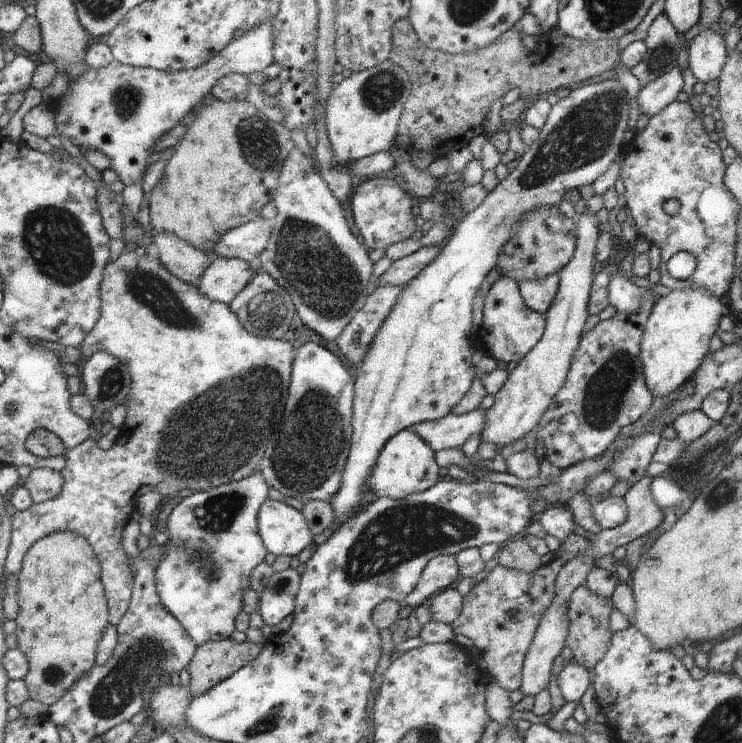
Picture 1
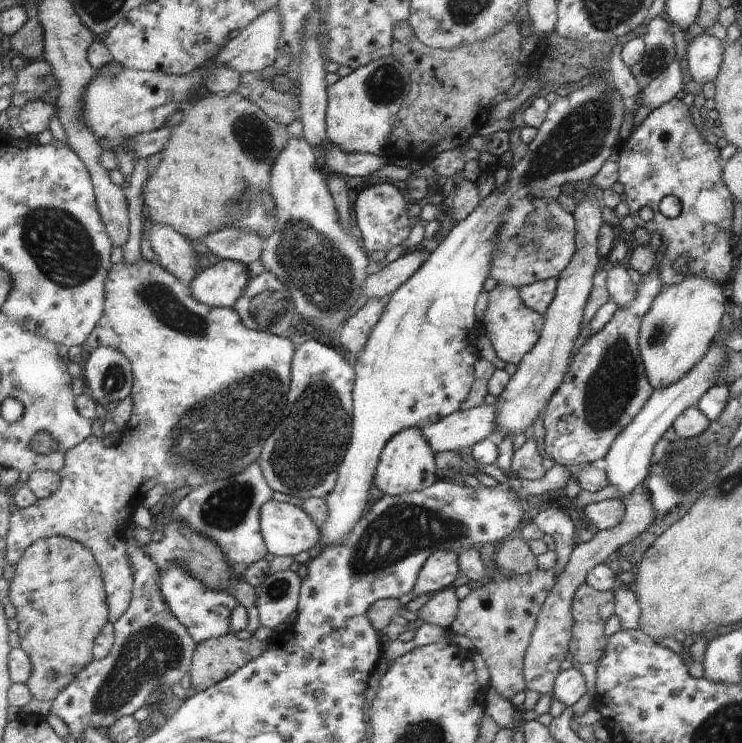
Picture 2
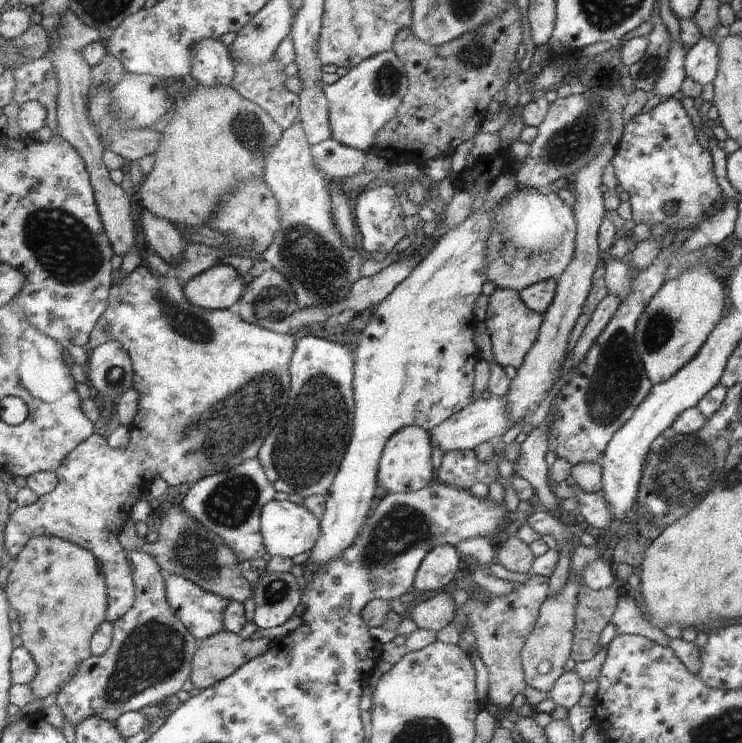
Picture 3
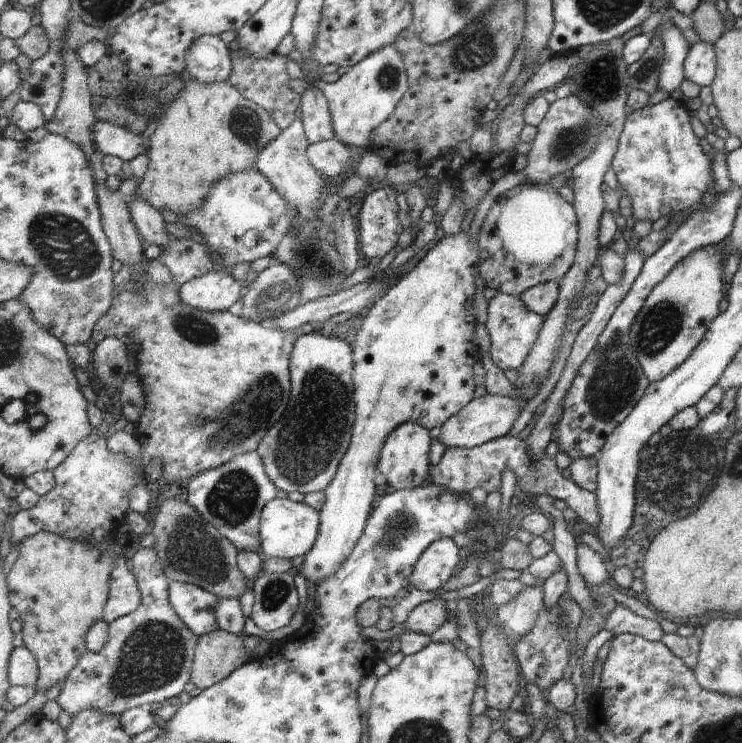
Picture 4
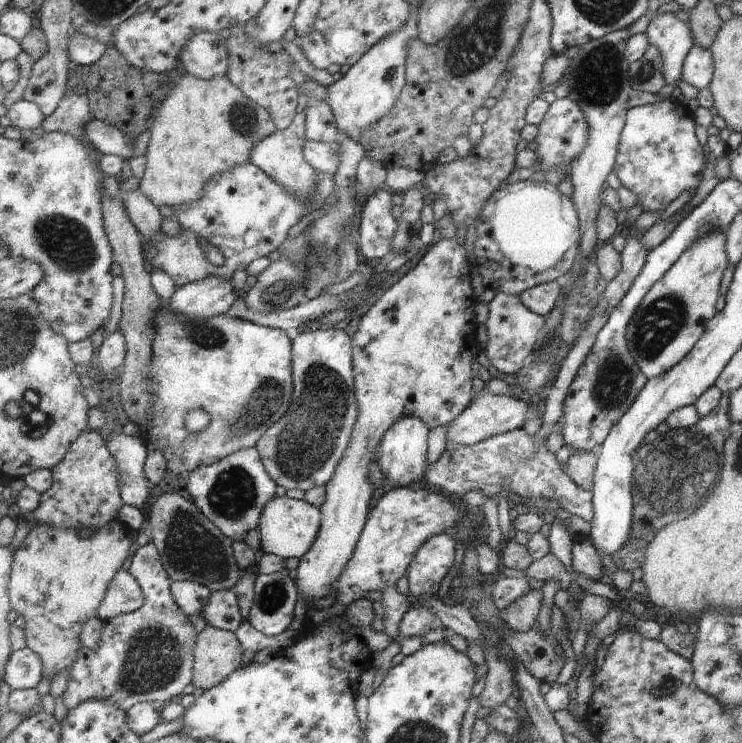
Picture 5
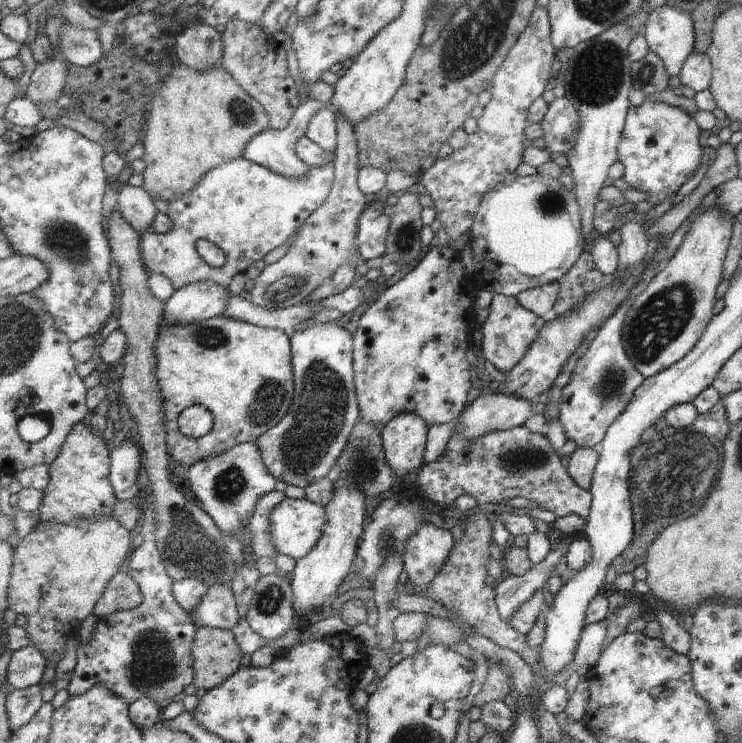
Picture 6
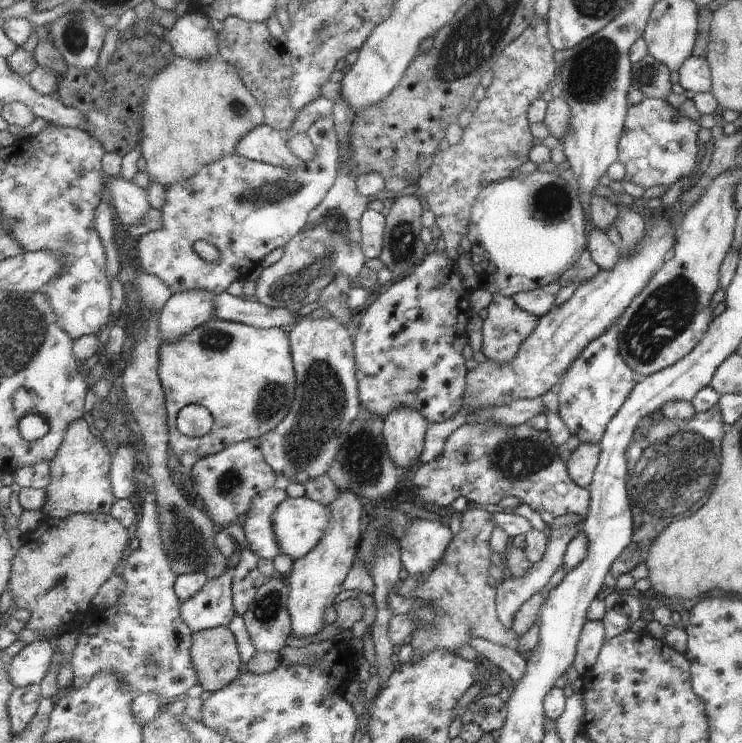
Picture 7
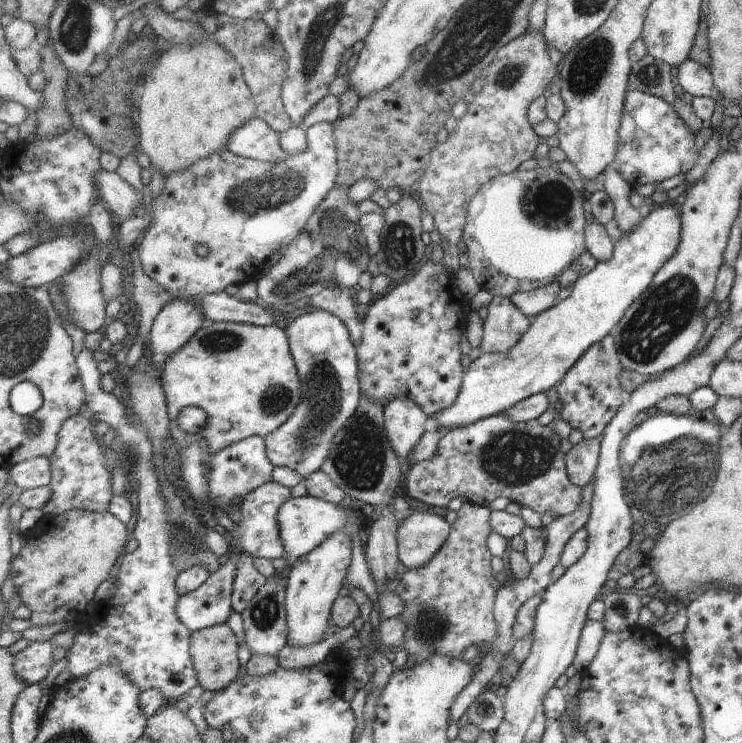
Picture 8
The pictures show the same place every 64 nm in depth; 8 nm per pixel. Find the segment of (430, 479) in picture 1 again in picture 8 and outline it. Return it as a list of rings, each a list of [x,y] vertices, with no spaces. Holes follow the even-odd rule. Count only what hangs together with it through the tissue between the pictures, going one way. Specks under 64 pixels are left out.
[[[395,398],[384,408],[387,438],[399,458],[409,460],[431,425],[427,413],[413,400]]]

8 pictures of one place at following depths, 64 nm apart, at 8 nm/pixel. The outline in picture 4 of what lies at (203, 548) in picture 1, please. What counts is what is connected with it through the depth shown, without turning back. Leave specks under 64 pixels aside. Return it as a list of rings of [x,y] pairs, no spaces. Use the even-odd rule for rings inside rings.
[[[258,452],[235,456],[231,462],[207,470],[203,474],[193,474],[188,481],[186,501],[197,508],[203,520],[219,529],[219,532],[235,544],[237,550],[263,554],[261,548],[261,526],[263,509],[277,499],[277,486],[273,484]],[[170,581],[170,601],[175,612],[199,638],[219,630],[215,608],[221,599],[193,583]]]

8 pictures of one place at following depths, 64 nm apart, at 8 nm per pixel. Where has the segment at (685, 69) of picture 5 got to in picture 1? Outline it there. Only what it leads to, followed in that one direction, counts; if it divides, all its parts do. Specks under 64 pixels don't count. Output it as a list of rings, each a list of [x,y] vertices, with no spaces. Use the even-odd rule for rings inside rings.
[[[700,27],[687,46],[687,64],[691,74],[699,82],[715,80],[725,62],[724,36],[713,27]]]

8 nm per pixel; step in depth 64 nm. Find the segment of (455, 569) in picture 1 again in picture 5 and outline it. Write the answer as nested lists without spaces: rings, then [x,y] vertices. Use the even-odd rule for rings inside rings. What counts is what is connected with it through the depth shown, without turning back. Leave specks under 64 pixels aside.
[[[435,534],[419,548],[406,576],[410,594],[419,598],[437,595],[455,562],[456,541],[449,534]]]

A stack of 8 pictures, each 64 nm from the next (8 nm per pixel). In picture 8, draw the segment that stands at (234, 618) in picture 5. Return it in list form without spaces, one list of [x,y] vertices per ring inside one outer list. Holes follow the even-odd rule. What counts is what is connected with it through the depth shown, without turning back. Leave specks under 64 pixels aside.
[[[273,481],[263,484],[261,488],[253,490],[241,506],[243,520],[238,524],[234,535],[229,535],[232,540],[233,548],[228,561],[223,564],[223,568],[219,572],[215,572],[205,581],[199,590],[187,594],[187,596],[179,597],[177,604],[177,613],[183,624],[187,625],[192,632],[201,629],[213,628],[218,624],[227,624],[229,616],[234,611],[234,580],[237,575],[237,566],[241,562],[241,552],[253,556],[253,558],[265,558],[267,560],[277,560],[277,558],[289,558],[283,541],[281,540],[281,532],[279,532],[279,522],[277,516],[279,509],[291,498],[291,488],[281,486],[281,484]]]

